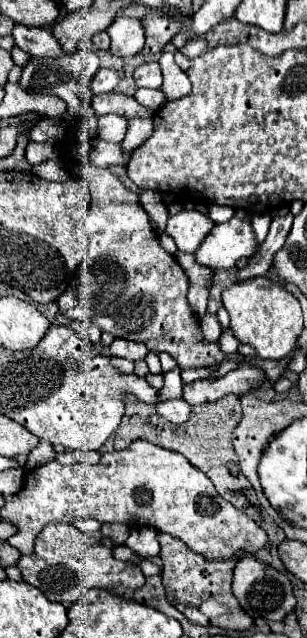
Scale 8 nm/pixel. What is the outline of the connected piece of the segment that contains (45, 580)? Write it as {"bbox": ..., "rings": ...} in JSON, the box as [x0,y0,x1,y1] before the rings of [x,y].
{"bbox":[17,523,145,607],"rings":[[[67,523],[47,525],[35,539],[33,555],[23,555],[17,561],[17,569],[21,571],[23,581],[43,591],[49,601],[59,601],[65,607],[71,607],[71,603],[75,603],[89,587],[107,589],[113,595],[125,595],[145,583],[145,575],[137,567],[115,559],[109,547],[83,535],[75,525]]]}

